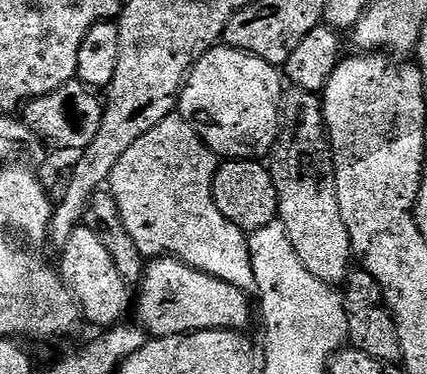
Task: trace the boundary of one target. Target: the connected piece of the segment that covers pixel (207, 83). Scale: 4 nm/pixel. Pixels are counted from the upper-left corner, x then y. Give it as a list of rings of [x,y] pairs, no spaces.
[[[228,45],[212,47],[189,70],[185,86],[181,88],[179,114],[197,131],[197,135],[214,155],[222,160],[252,159],[261,161],[268,156],[277,144],[277,134],[281,132],[281,97],[283,94],[283,75],[278,64],[263,61],[246,51]]]

